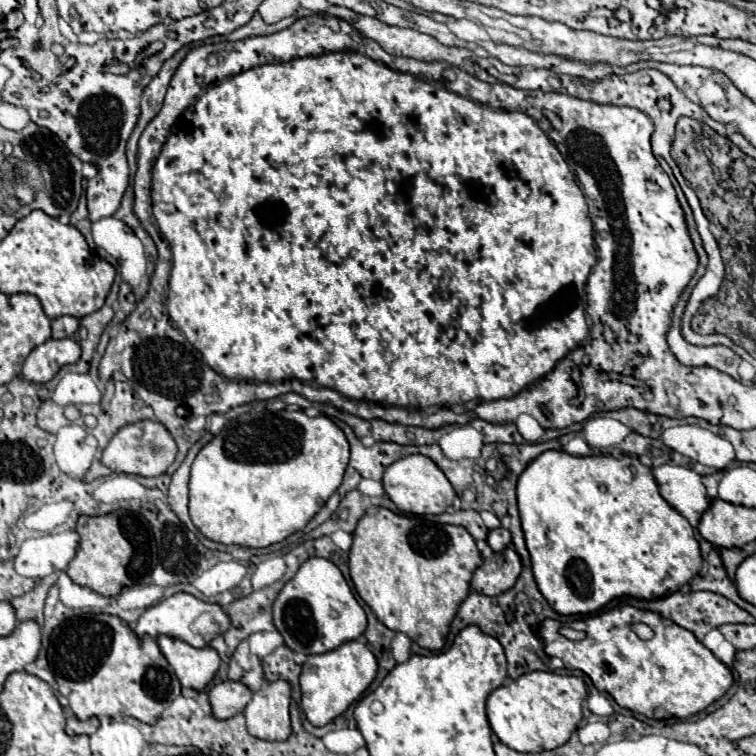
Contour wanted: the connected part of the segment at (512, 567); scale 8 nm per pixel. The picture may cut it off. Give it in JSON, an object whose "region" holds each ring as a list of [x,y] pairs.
{"region":[[[506,548],[504,554],[506,554],[506,560],[502,566],[496,566],[496,560],[488,558],[482,562],[482,566],[474,570],[472,588],[476,592],[484,596],[498,596],[516,584],[516,578],[522,570],[520,556],[512,548]]]}

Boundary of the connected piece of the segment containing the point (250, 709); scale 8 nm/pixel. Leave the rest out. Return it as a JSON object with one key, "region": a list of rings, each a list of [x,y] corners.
{"region":[[[284,680],[264,684],[244,708],[246,728],[260,740],[286,740],[290,736],[290,684]]]}

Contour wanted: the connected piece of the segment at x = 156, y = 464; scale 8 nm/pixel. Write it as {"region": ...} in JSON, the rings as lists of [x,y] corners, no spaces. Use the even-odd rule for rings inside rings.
{"region":[[[142,420],[136,424],[124,426],[110,440],[110,444],[102,452],[102,464],[108,466],[112,472],[124,472],[124,474],[136,474],[136,476],[160,476],[174,462],[176,450],[178,448],[174,438],[160,422]]]}

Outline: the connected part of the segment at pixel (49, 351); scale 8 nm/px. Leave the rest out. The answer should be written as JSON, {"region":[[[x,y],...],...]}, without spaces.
{"region":[[[62,338],[40,344],[30,352],[22,366],[22,378],[34,384],[44,384],[56,376],[62,366],[80,360],[80,344],[74,338]]]}

